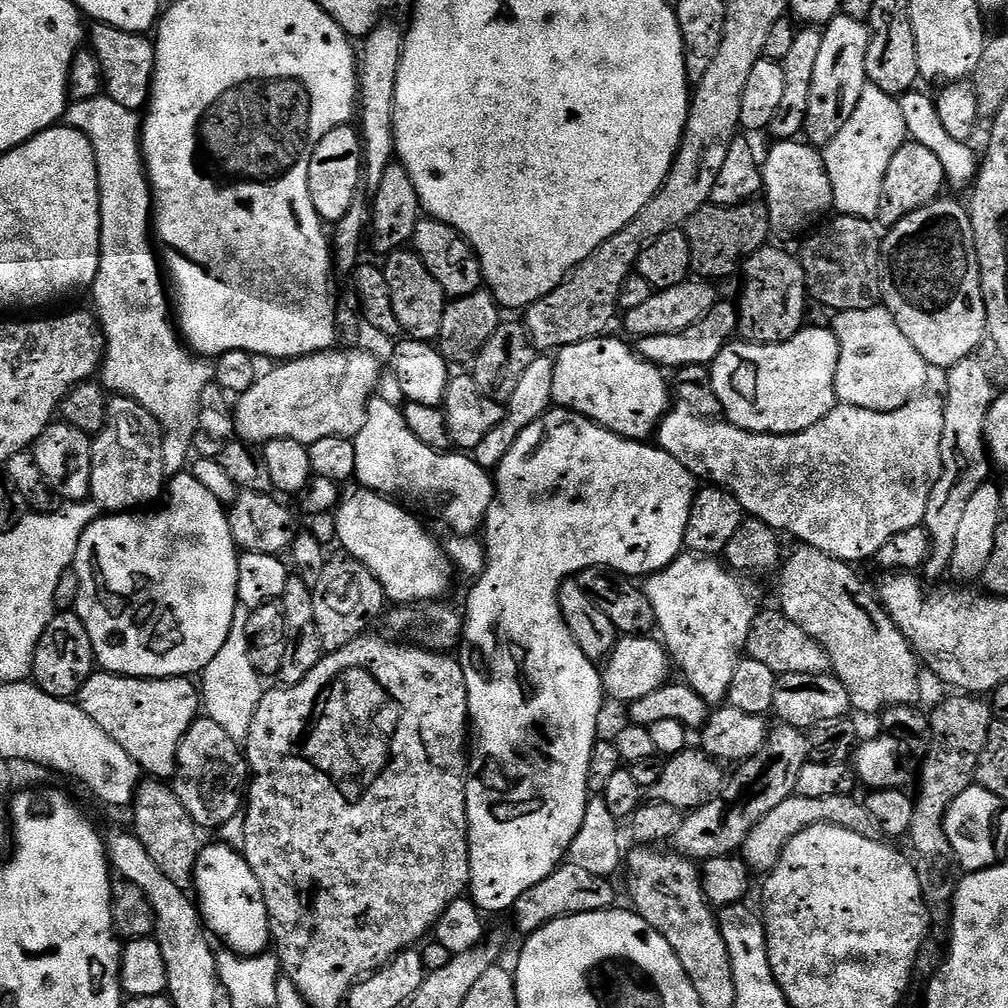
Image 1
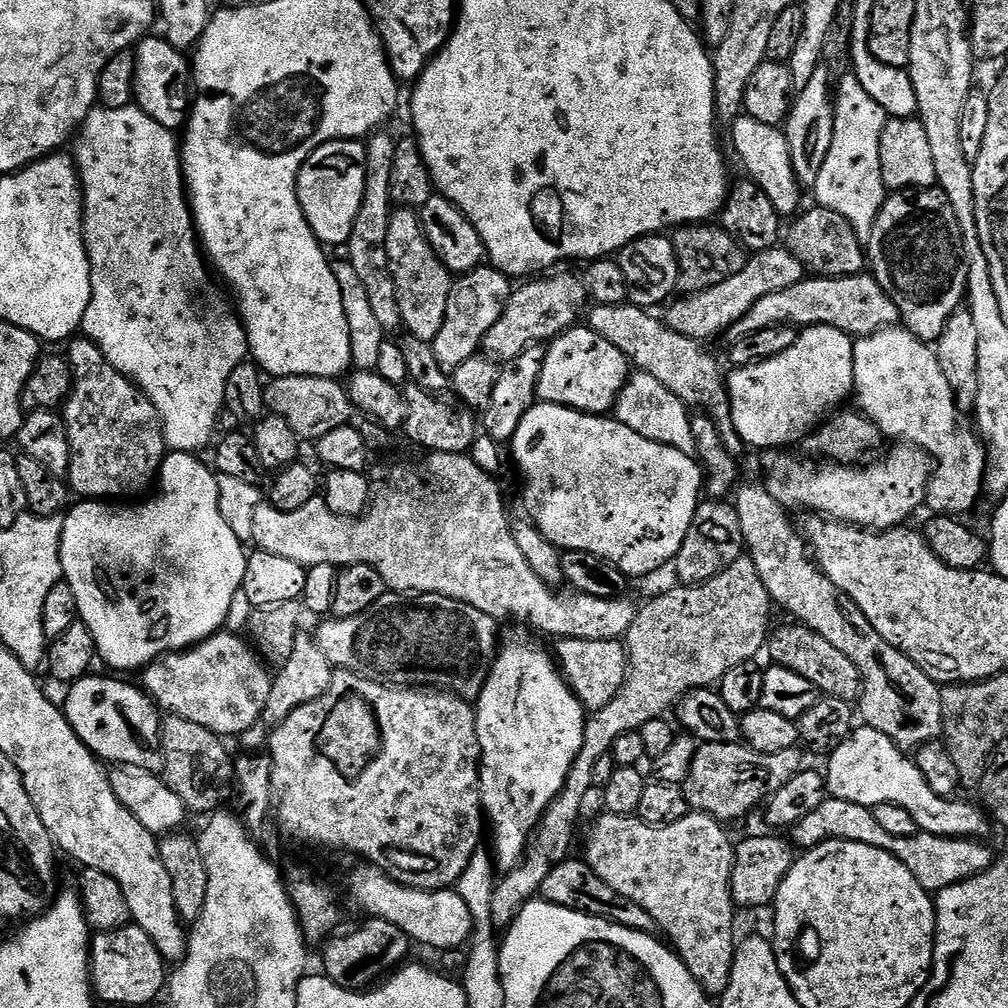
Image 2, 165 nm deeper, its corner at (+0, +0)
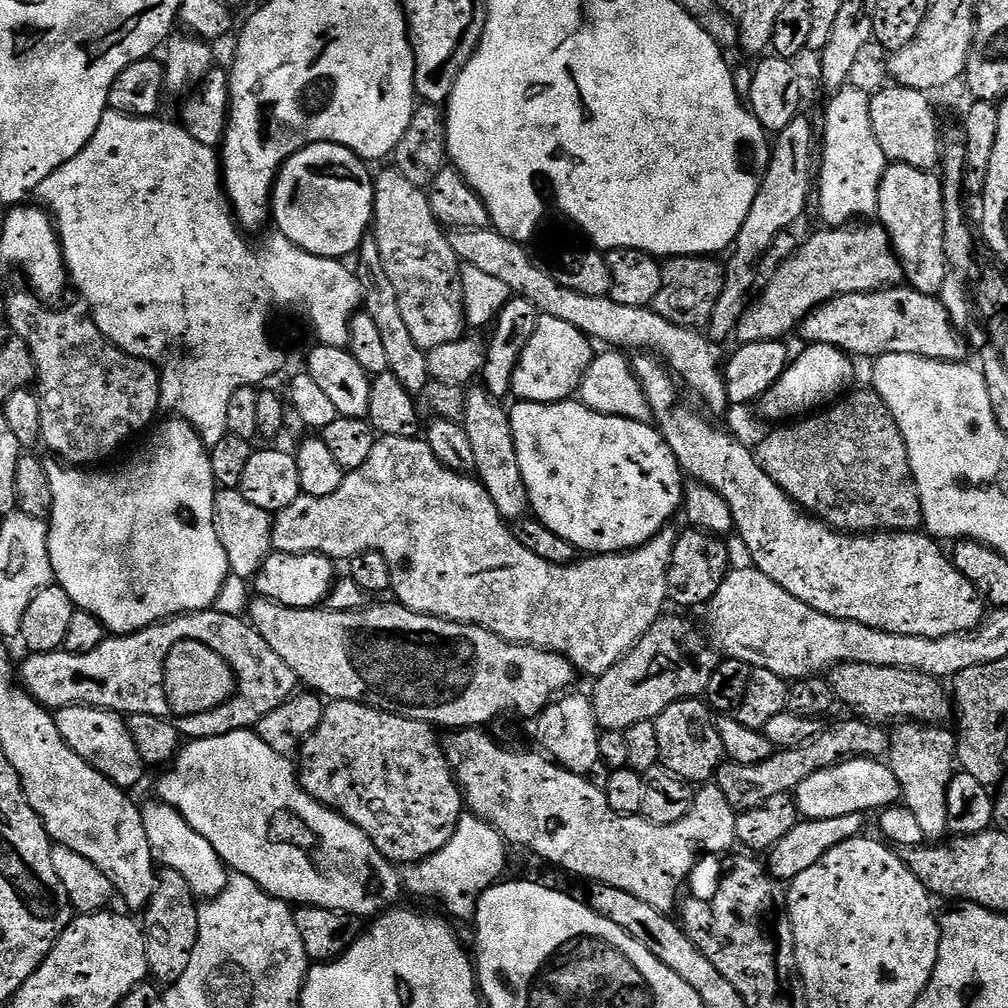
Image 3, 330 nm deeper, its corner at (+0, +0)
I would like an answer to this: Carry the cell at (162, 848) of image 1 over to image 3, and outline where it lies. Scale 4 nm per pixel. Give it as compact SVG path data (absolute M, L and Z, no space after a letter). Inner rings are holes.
M160 868L156 873L154 894L142 913L148 971L157 985L167 986L182 978L190 963L190 954L194 954L194 942L198 942L199 913L198 897L190 890L186 878L182 878L178 870Z

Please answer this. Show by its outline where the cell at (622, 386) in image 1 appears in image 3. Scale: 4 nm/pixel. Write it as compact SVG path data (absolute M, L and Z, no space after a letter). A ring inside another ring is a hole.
M541 316L514 370L511 395L516 396L517 401L529 400L535 404L556 404L560 400L575 397L579 393L580 383L584 381L586 370L592 365L592 348L593 341L584 336L582 330L574 330L570 322Z

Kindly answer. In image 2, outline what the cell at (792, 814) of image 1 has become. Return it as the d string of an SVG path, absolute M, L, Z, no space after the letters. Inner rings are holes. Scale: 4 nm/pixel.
M825 798L818 810L806 814L806 818L793 825L790 829L790 840L800 850L807 850L831 840L862 842L862 846L886 850L886 854L898 858L898 862L902 862L902 866L906 866L906 870L910 870L910 874L918 878L918 886L922 886L922 890L930 894L941 892L946 890L946 886L954 886L971 876L982 874L992 865L994 859L994 852L976 838L960 840L956 836L939 836L919 830L910 838L891 836L874 819L871 808L858 802L842 802L831 798Z

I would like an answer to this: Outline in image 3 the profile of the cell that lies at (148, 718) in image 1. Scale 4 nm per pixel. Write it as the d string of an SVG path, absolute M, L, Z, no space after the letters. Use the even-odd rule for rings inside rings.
M75 704L69 708L59 709L55 713L58 734L94 770L101 772L110 782L114 782L120 788L132 790L132 787L144 776L146 765L138 754L138 746L134 746L134 738L130 738L128 721L119 712L108 712L105 708L88 708L85 704Z

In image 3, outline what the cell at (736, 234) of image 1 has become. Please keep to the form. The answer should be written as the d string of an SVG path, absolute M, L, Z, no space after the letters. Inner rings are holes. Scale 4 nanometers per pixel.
M670 256L662 264L662 290L651 308L674 326L699 329L711 321L714 306L722 298L725 265L710 256Z

